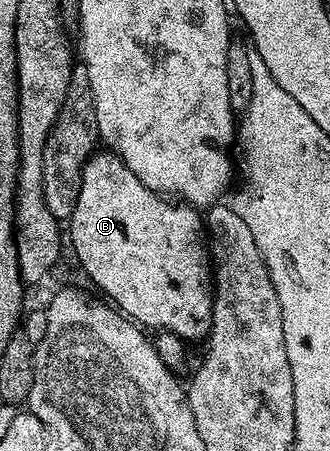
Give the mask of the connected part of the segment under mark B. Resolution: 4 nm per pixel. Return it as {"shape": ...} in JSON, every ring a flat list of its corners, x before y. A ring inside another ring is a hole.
{"shape":[[95,152,86,161,80,200,76,200,76,212,68,219,68,242,74,245,74,254,83,272,125,317,139,327,151,326,154,332,170,331,190,344,201,338,203,341,210,333,214,315,212,259,208,253,203,215,181,200,171,200,140,184,117,153,105,153]]}

